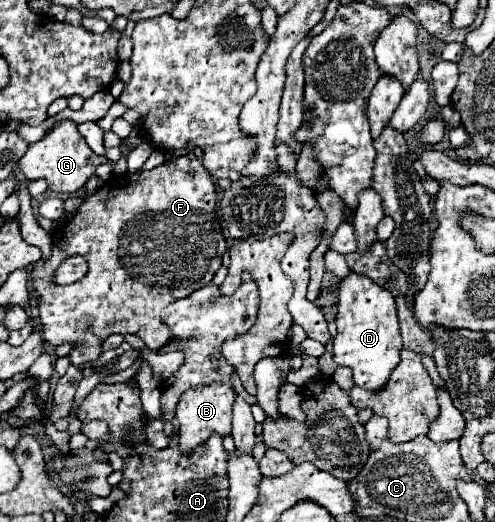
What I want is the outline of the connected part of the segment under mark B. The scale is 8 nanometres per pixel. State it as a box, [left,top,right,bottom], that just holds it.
[177,384,235,456]

